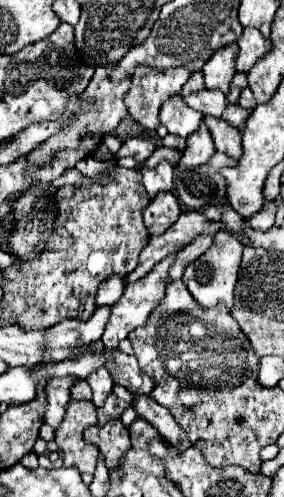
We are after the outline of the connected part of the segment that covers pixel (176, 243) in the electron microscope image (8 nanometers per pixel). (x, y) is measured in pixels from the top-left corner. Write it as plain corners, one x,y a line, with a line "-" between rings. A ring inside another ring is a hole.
189,209
183,211
177,223
171,225
163,235
149,239
149,243
141,251
137,269
127,275
127,283
133,283
145,277
159,261
163,261
171,253
179,253
181,249
185,249
185,245
189,245
197,235
201,233
211,235
211,233
217,233
219,229
227,229
227,227
221,221
217,223
207,221
201,215
201,211
189,211

